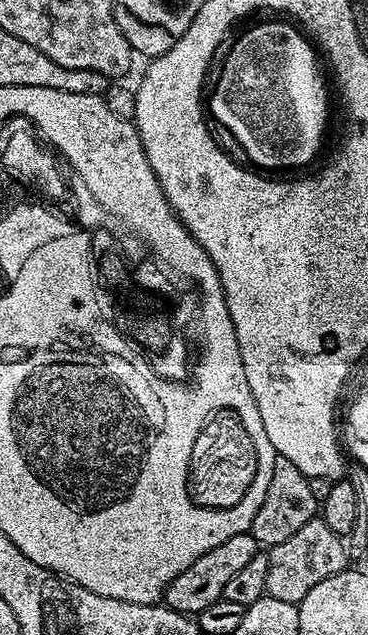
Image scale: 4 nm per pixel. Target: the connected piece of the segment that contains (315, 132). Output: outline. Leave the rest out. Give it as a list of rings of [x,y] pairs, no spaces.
[[[290,22],[287,23],[259,23],[256,27],[249,28],[235,44],[230,44],[227,47],[226,57],[222,59],[221,73],[214,76],[215,88],[212,91],[210,88],[209,91],[209,101],[213,105],[213,113],[217,113],[217,118],[223,119],[224,125],[236,137],[243,139],[243,143],[247,143],[247,151],[251,151],[251,155],[255,155],[255,159],[259,159],[259,163],[268,163],[273,169],[303,167],[306,163],[313,162],[315,154],[319,151],[319,146],[323,143],[323,134],[327,131],[327,87],[323,84],[322,73],[319,72],[320,56],[313,46],[312,40],[298,26],[292,25]]]

